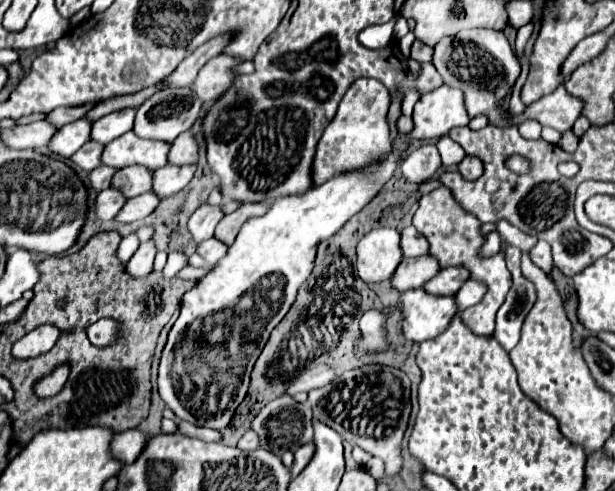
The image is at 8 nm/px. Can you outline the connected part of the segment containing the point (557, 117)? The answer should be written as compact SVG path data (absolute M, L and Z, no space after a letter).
M560 84L552 94L544 96L540 102L534 102L528 106L528 110L522 116L512 116L512 124L520 124L526 118L538 120L542 126L556 128L558 132L564 132L574 126L576 118L580 116L580 110L584 110L584 104L580 98L572 98Z

